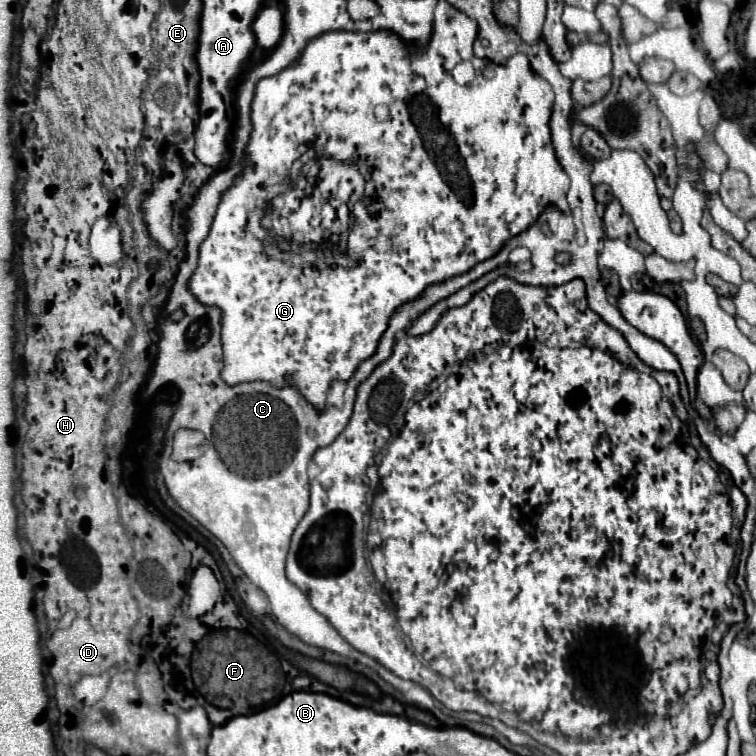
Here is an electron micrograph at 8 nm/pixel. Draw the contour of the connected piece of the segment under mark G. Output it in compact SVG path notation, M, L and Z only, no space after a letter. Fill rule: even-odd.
M442 1L436 7L436 19L434 19L434 33L432 39L428 43L426 49L418 49L414 45L406 45L402 43L396 35L388 33L388 31L372 31L372 33L352 33L352 31L334 31L334 33L324 33L316 39L312 39L310 45L306 45L306 51L302 53L300 61L296 61L292 67L284 69L282 73L274 75L274 77L266 77L256 85L256 95L252 101L252 125L254 131L250 135L250 143L246 147L246 167L242 171L240 177L236 177L234 185L222 195L222 201L218 205L218 213L214 217L210 235L206 237L206 241L200 247L200 259L198 259L198 269L194 273L194 277L190 279L190 291L194 293L194 297L204 303L204 305L218 305L222 309L222 347L224 347L224 371L222 377L228 385L238 385L244 381L268 381L274 387L286 387L286 385L294 385L304 397L308 397L308 401L312 401L316 405L316 409L322 409L326 405L326 387L334 381L334 379L348 379L354 369L366 359L374 355L374 349L378 347L378 341L382 337L382 333L386 331L386 321L390 319L390 313L394 313L394 309L406 301L412 301L414 297L422 295L422 289L426 289L426 285L438 283L438 281L446 281L446 277L454 277L454 273L466 273L466 269L472 269L478 261L484 261L486 257L492 257L494 253L498 253L498 249L510 239L516 237L518 233L526 231L538 217L538 213L542 213L542 209L546 209L548 205L556 205L558 209L562 209L564 213L570 213L568 201L566 201L566 193L570 189L570 179L564 173L564 169L558 165L556 155L554 155L554 147L550 141L550 113L552 113L552 105L554 105L554 93L552 87L532 71L530 63L526 61L526 57L522 57L522 53L510 57L504 65L494 65L488 59L478 59L472 51L472 43L476 39L478 27L474 25L474 21L470 21L470 17L466 17L464 13L458 13L458 9L454 9L450 3ZM470 59L474 63L476 69L476 79L470 85L458 85L452 77L452 69L456 67L456 63ZM376 105L392 105L390 113L392 117L384 123L378 123L374 119L374 107ZM322 139L322 147L324 147L324 155L326 157L334 157L334 159L344 159L350 163L364 163L370 173L372 179L376 183L376 195L374 195L374 203L366 203L368 213L372 215L372 227L356 237L352 237L352 247L360 247L362 249L362 259L358 259L354 263L352 269L344 269L340 265L332 265L332 267L324 267L324 269L316 269L316 267L294 267L286 261L274 259L270 255L264 253L266 243L270 243L270 237L266 237L264 241L256 239L248 229L248 213L254 209L260 209L262 213L268 207L268 195L264 185L276 185L280 181L288 181L292 163L316 141ZM426 145L444 145L444 171L446 171L446 179L440 173L436 161L432 159L430 151Z

